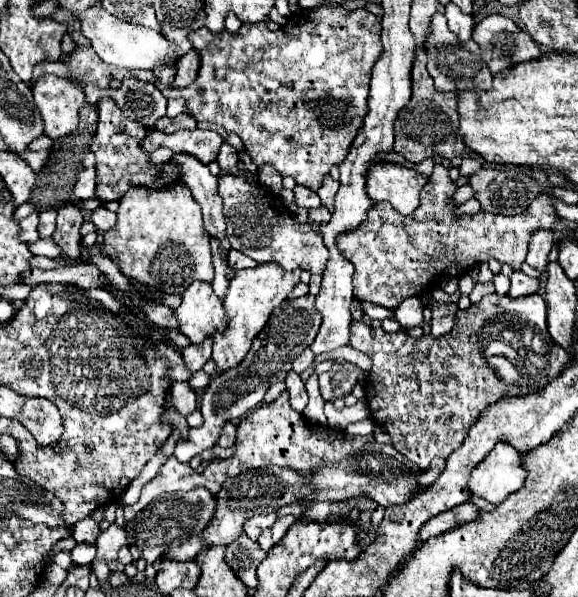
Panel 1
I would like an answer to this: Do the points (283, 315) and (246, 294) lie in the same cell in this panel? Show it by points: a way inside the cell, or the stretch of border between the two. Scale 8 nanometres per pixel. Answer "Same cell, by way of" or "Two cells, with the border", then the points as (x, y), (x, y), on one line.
Two cells, with the border (246, 357), (252, 347), (254, 338), (258, 337), (266, 322), (269, 322), (274, 308), (281, 306), (282, 302), (285, 302), (287, 299)

